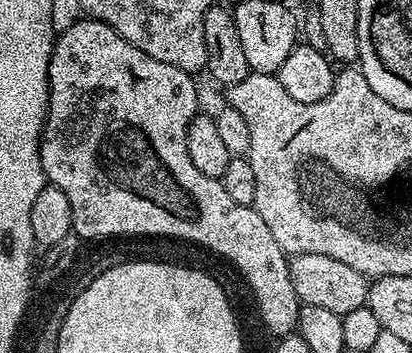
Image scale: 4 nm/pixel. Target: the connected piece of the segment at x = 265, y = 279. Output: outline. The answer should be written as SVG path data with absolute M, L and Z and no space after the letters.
M91 18L76 20L69 29L55 37L52 57L48 63L48 116L42 121L42 135L38 149L47 183L51 187L62 190L62 194L66 194L66 202L70 202L72 211L72 232L76 233L81 241L89 241L94 230L97 232L141 230L191 237L198 241L205 241L205 244L211 245L212 249L218 248L220 252L227 253L227 256L233 257L236 264L243 268L244 273L247 273L252 288L255 288L256 297L259 297L259 305L267 324L275 332L282 333L284 337L291 336L296 332L301 303L294 294L294 286L290 286L289 257L281 251L278 242L274 242L274 234L270 234L270 226L266 226L266 222L262 222L255 207L238 206L238 202L233 202L230 194L226 194L220 181L202 174L202 170L198 170L198 166L194 166L194 162L190 162L190 156L186 154L186 130L189 122L198 115L196 84L192 80L195 79L189 73L178 70L178 66L170 66L166 62L158 62L158 58L150 58L150 54L146 54L142 50L138 50L138 46L126 42L126 38L122 38L122 34L118 34L110 26L103 24L101 20Z

